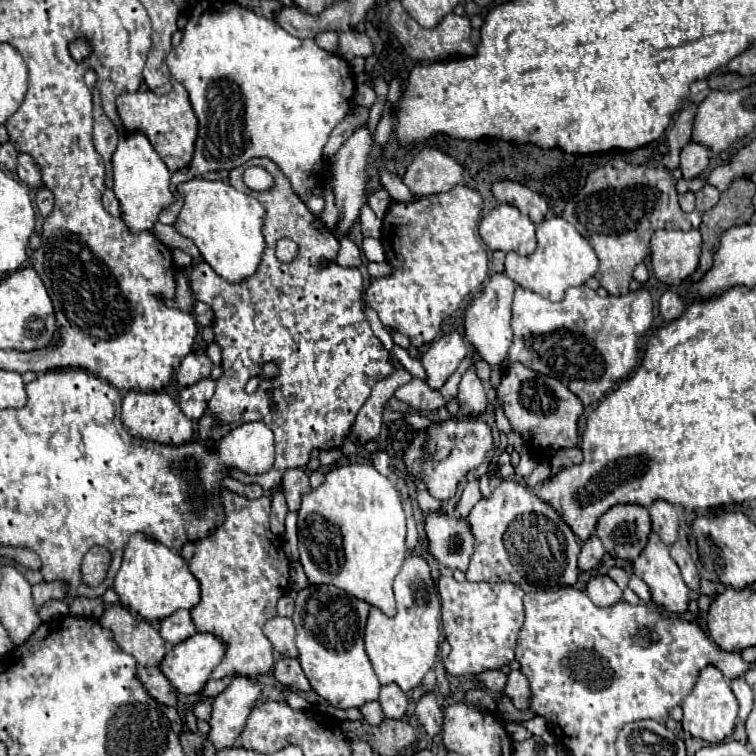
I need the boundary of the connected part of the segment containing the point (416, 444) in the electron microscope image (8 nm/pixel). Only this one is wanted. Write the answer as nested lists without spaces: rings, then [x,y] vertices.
[[[452,418],[438,422],[428,430],[416,432],[410,440],[410,446],[404,450],[404,464],[410,474],[424,478],[424,484],[434,498],[450,500],[456,494],[458,482],[486,460],[486,454],[492,450],[492,446],[492,432],[484,420]]]

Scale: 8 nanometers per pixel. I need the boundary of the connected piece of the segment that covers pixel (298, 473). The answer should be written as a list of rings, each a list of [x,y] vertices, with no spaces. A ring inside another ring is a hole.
[[[290,468],[284,472],[282,478],[282,488],[286,492],[286,502],[288,510],[296,512],[300,508],[300,498],[310,492],[310,482],[308,482],[308,470],[304,468]]]

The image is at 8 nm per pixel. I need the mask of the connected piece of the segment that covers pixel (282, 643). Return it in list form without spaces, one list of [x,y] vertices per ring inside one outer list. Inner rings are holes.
[[[276,616],[276,618],[268,620],[264,624],[264,634],[272,642],[274,650],[278,650],[282,656],[298,658],[298,650],[296,650],[296,644],[294,644],[296,630],[294,630],[294,624],[292,624],[290,618]]]

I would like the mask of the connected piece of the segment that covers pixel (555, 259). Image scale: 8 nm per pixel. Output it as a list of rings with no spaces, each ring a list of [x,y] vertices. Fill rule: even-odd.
[[[550,216],[544,222],[534,224],[534,234],[536,234],[534,254],[518,256],[514,252],[508,252],[504,262],[504,274],[524,290],[536,292],[552,302],[558,302],[564,298],[564,292],[570,286],[582,286],[588,278],[596,274],[598,256],[594,248],[562,216]]]

